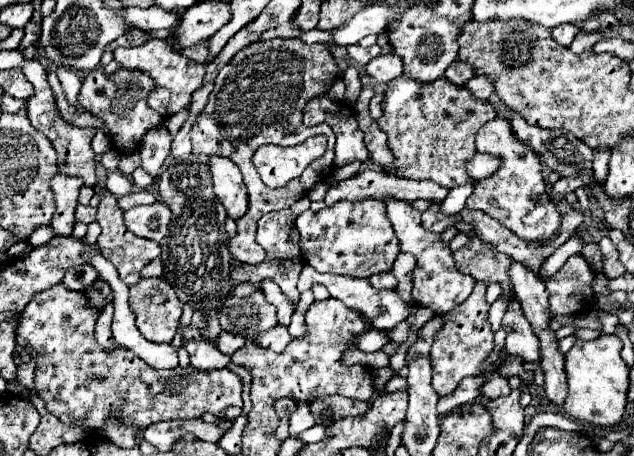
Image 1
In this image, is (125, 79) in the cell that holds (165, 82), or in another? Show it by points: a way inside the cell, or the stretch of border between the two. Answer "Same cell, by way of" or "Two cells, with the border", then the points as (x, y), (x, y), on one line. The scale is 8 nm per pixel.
Two cells, with the border (122, 67), (147, 72), (153, 78), (156, 86), (148, 97), (147, 102), (164, 119)

